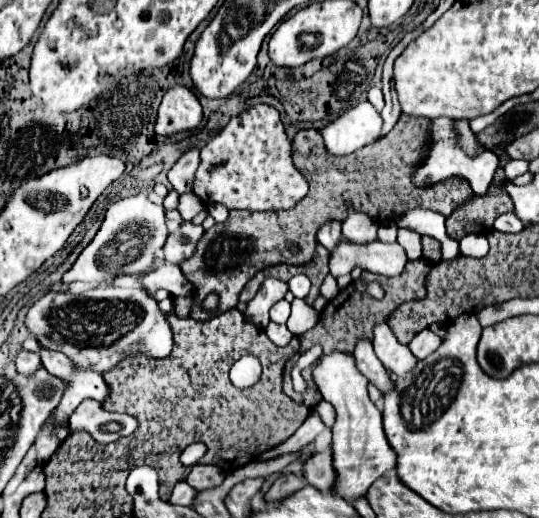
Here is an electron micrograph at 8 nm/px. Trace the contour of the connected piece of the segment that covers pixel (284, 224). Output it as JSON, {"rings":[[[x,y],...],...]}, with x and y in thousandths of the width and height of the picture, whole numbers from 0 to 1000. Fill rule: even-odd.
{"rings":[[[748,218],[740,226],[740,234],[733,237],[733,245],[714,264],[707,264],[707,268],[699,268],[699,276],[688,276],[651,299],[640,299],[640,303],[610,299],[610,292],[603,292],[596,257],[588,249],[558,249],[544,268],[544,315],[562,334],[562,342],[573,349],[573,357],[577,357],[573,373],[566,376],[566,384],[558,392],[551,392],[551,400],[544,400],[536,407],[429,407],[425,423],[417,431],[403,431],[399,438],[380,446],[358,496],[347,500],[343,508],[336,508],[340,527],[362,550],[362,581],[365,585],[358,593],[354,612],[358,616],[395,612],[369,593],[373,581],[391,562],[406,566],[406,604],[414,604],[429,593],[440,593],[440,573],[443,573],[451,550],[477,523],[495,519],[503,512],[518,512],[518,508],[540,508],[540,512],[573,508],[584,492],[592,438],[603,434],[607,427],[629,427],[629,431],[640,427],[644,403],[636,400],[636,388],[651,388],[659,407],[685,415],[692,427],[714,431],[714,427],[740,423],[759,403],[800,403],[800,407],[811,407],[811,411],[833,419],[855,392],[866,392],[870,384],[878,384],[878,369],[870,369],[870,353],[863,353],[863,346],[829,346],[829,353],[811,353],[811,361],[766,361],[766,330],[774,330],[774,322],[781,319],[781,299],[788,292],[792,268],[796,268],[796,237],[800,237],[800,230],[763,226],[763,222]],[[540,473],[555,477],[551,492],[540,485]]]}

